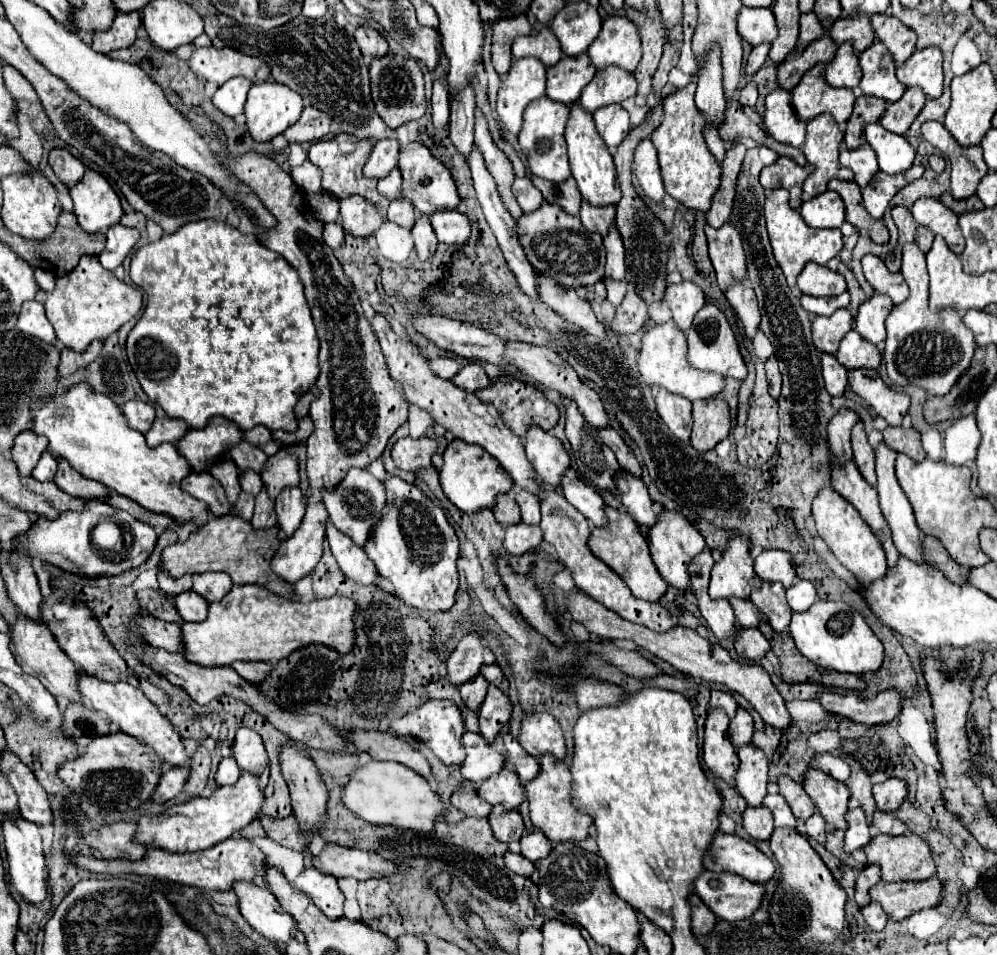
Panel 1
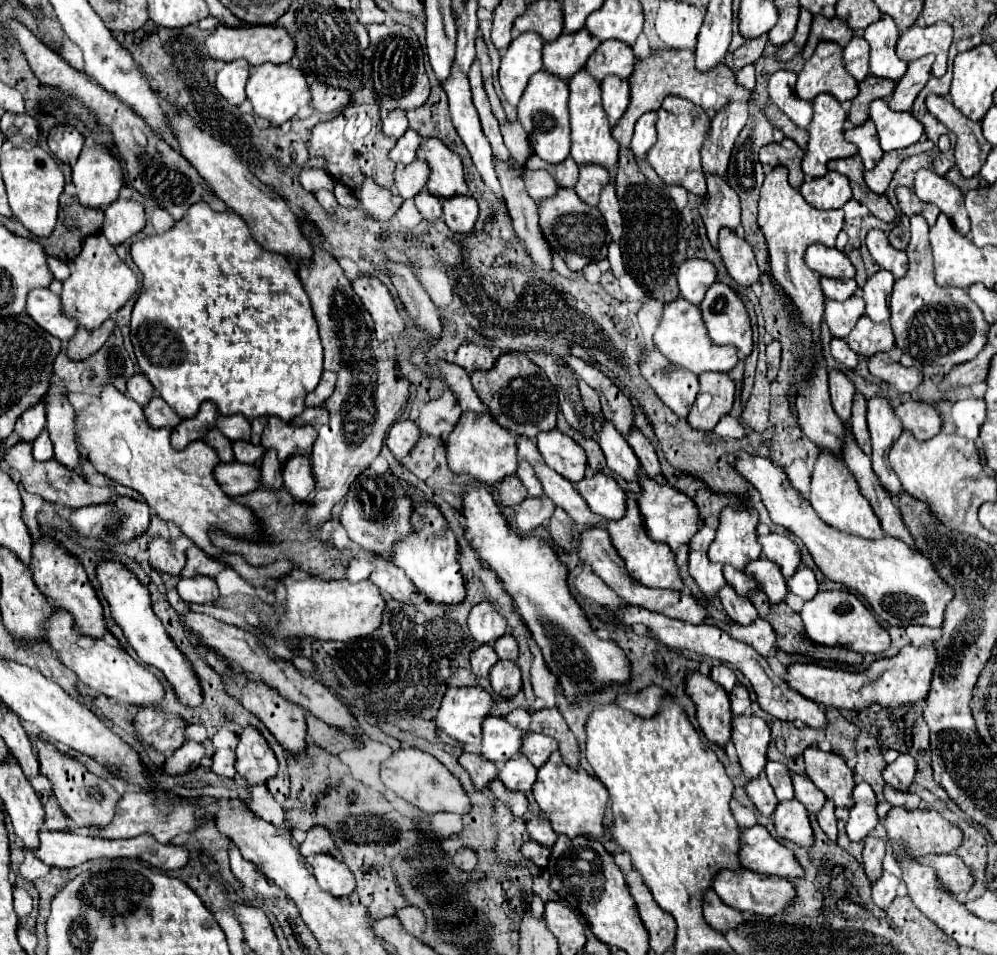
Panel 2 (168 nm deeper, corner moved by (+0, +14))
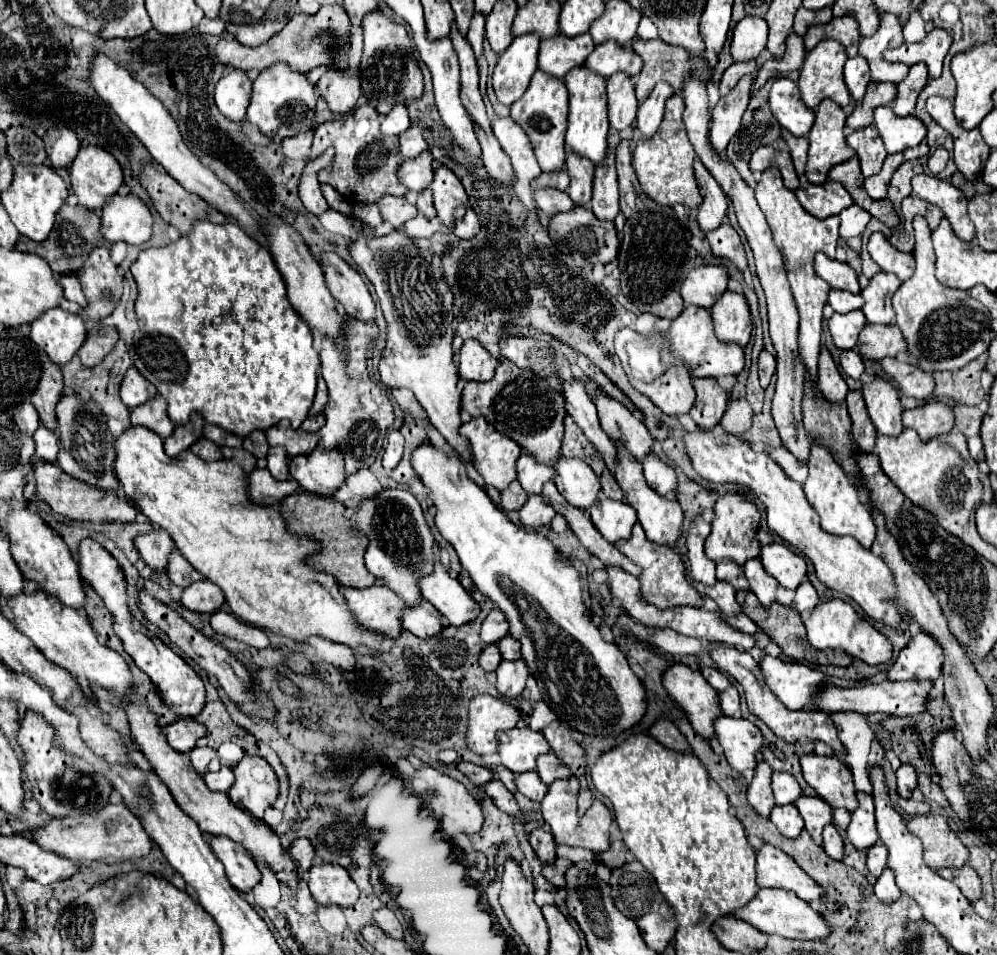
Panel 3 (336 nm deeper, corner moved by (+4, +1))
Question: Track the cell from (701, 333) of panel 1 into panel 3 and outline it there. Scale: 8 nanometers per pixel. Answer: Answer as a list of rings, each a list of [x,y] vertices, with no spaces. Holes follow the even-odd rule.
[[[725,291],[725,295],[717,299],[717,303],[709,309],[709,313],[719,341],[739,343],[741,347],[749,343],[753,321],[743,295]]]

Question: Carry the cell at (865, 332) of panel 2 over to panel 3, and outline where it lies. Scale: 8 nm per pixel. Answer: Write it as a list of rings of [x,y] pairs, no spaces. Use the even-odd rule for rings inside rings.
[[[865,325],[859,333],[857,351],[865,359],[881,361],[885,357],[905,355],[907,343],[897,325]]]

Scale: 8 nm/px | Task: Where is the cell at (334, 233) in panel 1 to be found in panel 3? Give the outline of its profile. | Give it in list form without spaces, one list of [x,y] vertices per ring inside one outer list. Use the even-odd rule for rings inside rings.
[[[333,149],[325,151],[323,155],[319,155],[317,159],[313,161],[307,161],[305,169],[303,169],[303,175],[301,175],[301,183],[299,183],[299,197],[305,205],[305,209],[313,215],[321,215],[325,213],[329,207],[327,207],[327,201],[323,199],[323,193],[319,191],[319,181],[317,181],[317,173],[331,165],[333,161]]]

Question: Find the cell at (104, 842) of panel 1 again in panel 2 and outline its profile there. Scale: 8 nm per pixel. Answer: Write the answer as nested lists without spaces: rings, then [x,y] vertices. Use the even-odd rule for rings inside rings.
[[[39,738],[35,742],[35,748],[39,758],[39,772],[49,778],[55,798],[65,816],[75,820],[79,826],[91,826],[91,824],[105,826],[107,822],[111,822],[111,818],[115,816],[115,804],[119,800],[119,794],[105,778],[89,772],[83,764],[73,760],[69,754],[61,752],[53,742]]]

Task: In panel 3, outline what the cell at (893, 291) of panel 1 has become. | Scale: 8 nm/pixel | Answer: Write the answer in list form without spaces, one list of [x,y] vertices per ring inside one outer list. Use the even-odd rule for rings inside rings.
[[[873,233],[867,243],[869,255],[885,271],[897,275],[901,281],[907,281],[915,271],[915,259],[911,253],[897,251],[883,233]]]

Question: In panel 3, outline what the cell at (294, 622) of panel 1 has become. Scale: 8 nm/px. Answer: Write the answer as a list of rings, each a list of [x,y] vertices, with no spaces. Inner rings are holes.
[[[371,585],[365,589],[339,587],[339,591],[347,599],[347,607],[351,615],[355,615],[359,627],[365,631],[379,631],[385,639],[399,637],[399,611],[407,605],[391,589]]]

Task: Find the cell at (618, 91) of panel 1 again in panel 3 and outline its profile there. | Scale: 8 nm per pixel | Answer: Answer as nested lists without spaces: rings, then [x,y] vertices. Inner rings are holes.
[[[607,41],[595,47],[595,51],[587,57],[585,67],[605,79],[615,73],[627,73],[629,77],[637,77],[643,61],[633,49],[619,47],[615,41]]]

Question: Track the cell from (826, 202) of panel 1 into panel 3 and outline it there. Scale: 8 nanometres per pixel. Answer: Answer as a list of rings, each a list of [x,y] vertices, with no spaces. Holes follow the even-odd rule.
[[[825,181],[821,185],[803,183],[795,193],[801,207],[817,219],[839,215],[843,209],[853,205],[851,195],[837,181]]]

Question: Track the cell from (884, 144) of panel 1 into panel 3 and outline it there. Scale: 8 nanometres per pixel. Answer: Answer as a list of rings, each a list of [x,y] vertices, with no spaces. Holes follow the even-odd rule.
[[[877,107],[875,109],[875,127],[883,139],[883,145],[887,149],[887,153],[901,153],[909,147],[917,147],[927,129],[925,125],[913,117],[897,117],[891,107]]]

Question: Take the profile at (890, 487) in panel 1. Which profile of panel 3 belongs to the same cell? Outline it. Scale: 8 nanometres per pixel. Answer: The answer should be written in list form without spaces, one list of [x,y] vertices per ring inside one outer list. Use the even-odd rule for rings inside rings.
[[[875,377],[869,385],[863,385],[863,399],[877,435],[895,437],[903,431],[901,401],[889,381]]]

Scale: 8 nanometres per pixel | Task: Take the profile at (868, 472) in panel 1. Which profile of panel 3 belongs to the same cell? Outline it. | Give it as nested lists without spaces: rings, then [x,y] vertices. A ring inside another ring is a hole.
[[[849,391],[847,393],[847,409],[849,409],[849,417],[853,421],[853,443],[857,445],[857,449],[861,453],[871,453],[873,447],[875,447],[875,427],[867,415],[867,409],[865,409],[865,401],[863,401],[863,395],[861,391]]]

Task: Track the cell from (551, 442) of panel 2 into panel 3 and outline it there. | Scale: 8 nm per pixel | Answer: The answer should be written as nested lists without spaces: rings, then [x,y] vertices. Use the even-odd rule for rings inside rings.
[[[559,457],[553,465],[555,475],[553,483],[557,485],[559,493],[565,497],[567,503],[587,509],[599,495],[599,479],[593,469],[583,463],[583,459],[567,459]]]

